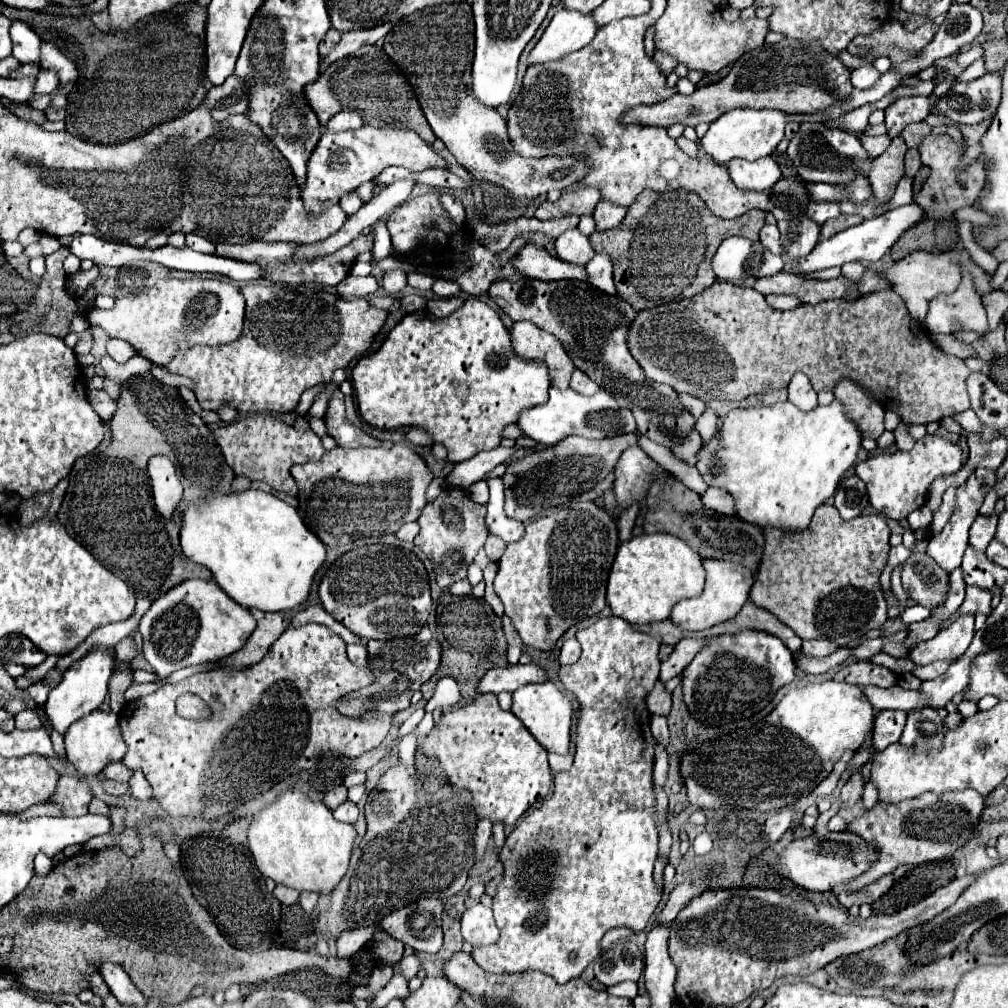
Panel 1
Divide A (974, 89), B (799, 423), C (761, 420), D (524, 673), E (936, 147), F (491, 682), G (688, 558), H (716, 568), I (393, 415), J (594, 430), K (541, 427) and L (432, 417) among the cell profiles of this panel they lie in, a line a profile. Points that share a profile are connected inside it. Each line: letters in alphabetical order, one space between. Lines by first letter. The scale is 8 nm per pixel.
A
B C
D F
E
G
H
I L
J K

